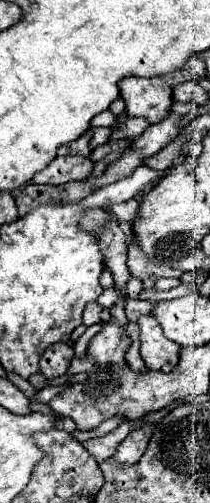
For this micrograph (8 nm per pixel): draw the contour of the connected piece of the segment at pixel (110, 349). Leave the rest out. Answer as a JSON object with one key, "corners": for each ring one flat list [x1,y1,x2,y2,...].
{"corners":[[117,301,111,309,111,321,101,325,101,331,91,339,87,349,95,357,97,365,105,367,125,361,125,351,131,343,125,331,127,323,129,319,125,315,125,301]]}

